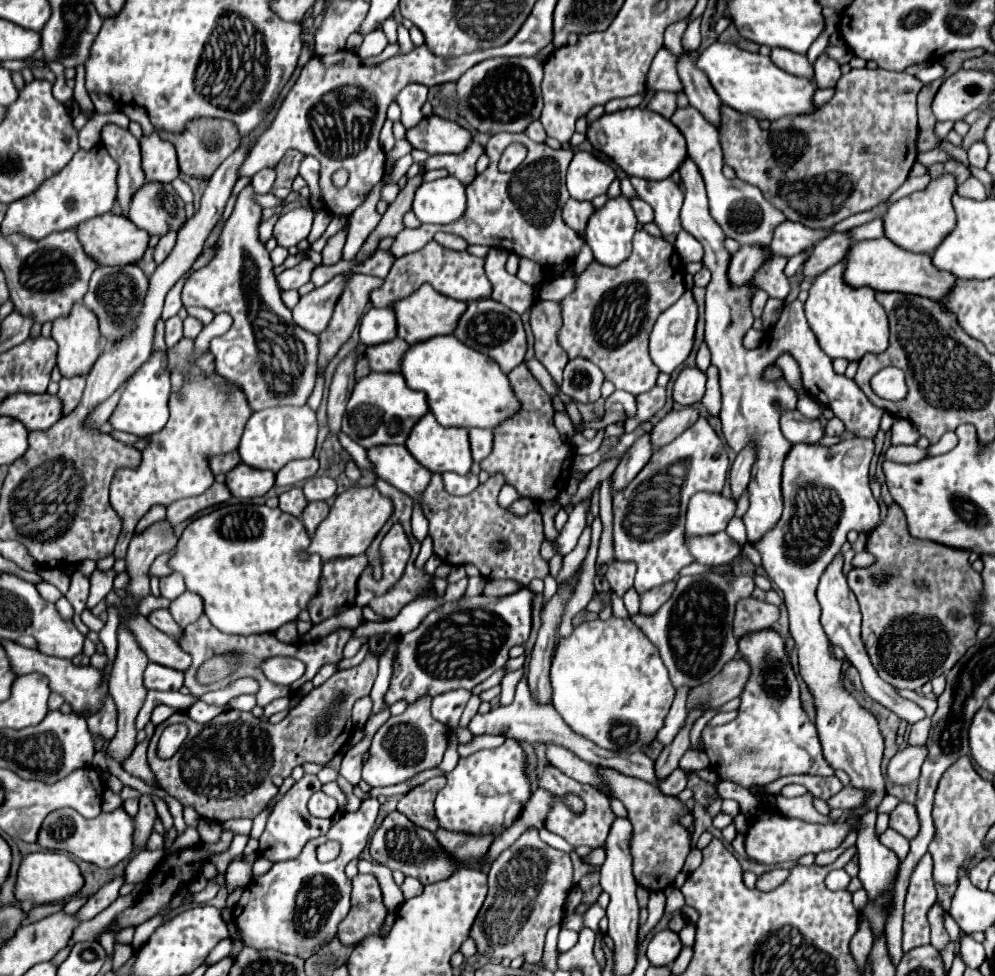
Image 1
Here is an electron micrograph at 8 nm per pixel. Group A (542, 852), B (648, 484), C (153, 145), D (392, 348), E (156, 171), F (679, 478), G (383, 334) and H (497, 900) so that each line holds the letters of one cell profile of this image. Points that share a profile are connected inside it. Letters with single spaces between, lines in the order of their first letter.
A H
B F
C E
D
G

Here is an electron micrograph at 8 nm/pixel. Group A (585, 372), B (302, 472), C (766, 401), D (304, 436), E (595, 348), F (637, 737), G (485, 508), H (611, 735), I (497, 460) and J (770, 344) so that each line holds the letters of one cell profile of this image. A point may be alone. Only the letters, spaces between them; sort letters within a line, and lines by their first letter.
A
B
C J
D
E
F H
G
I

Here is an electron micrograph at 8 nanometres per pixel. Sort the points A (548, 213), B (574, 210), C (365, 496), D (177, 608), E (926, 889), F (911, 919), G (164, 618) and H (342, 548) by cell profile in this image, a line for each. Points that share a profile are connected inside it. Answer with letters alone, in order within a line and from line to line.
A
B
C H
D
E F
G

